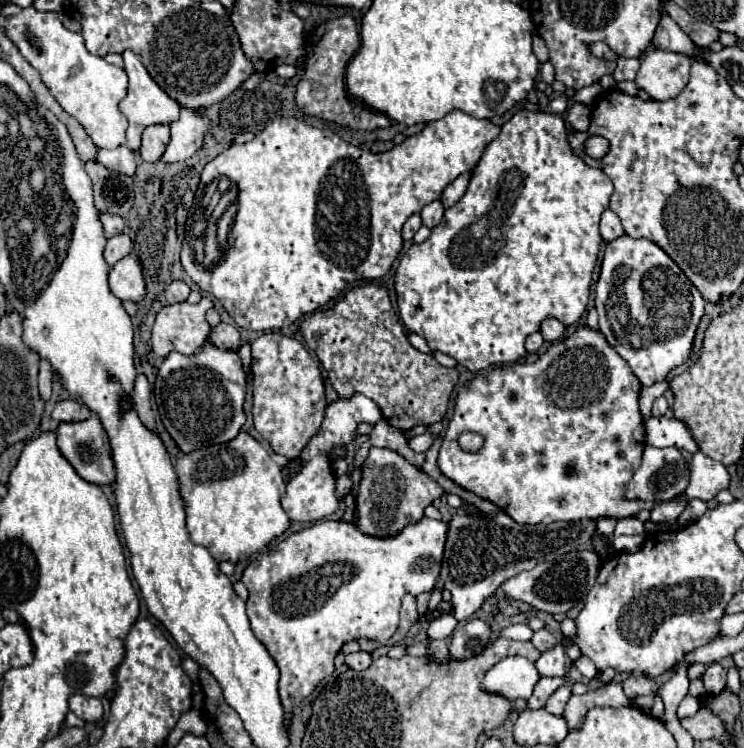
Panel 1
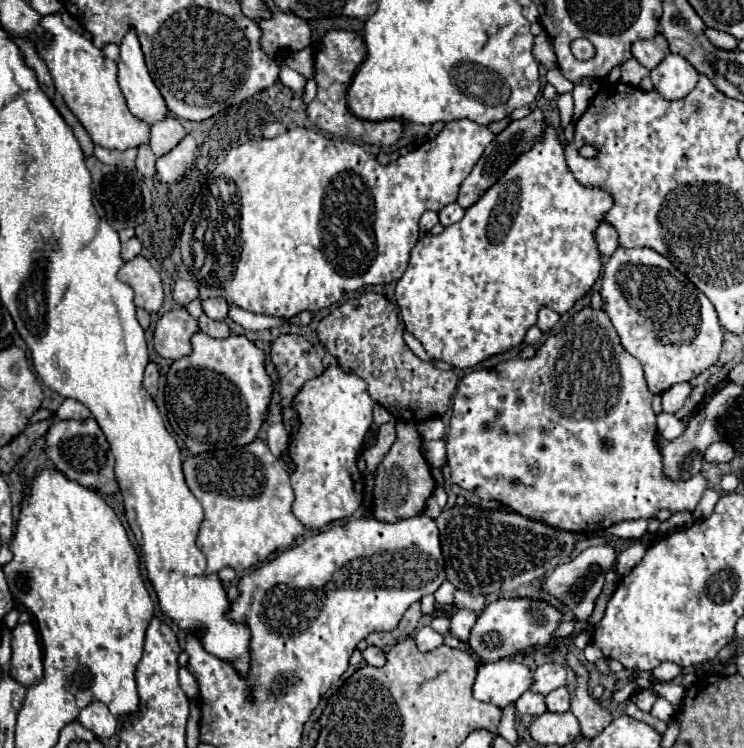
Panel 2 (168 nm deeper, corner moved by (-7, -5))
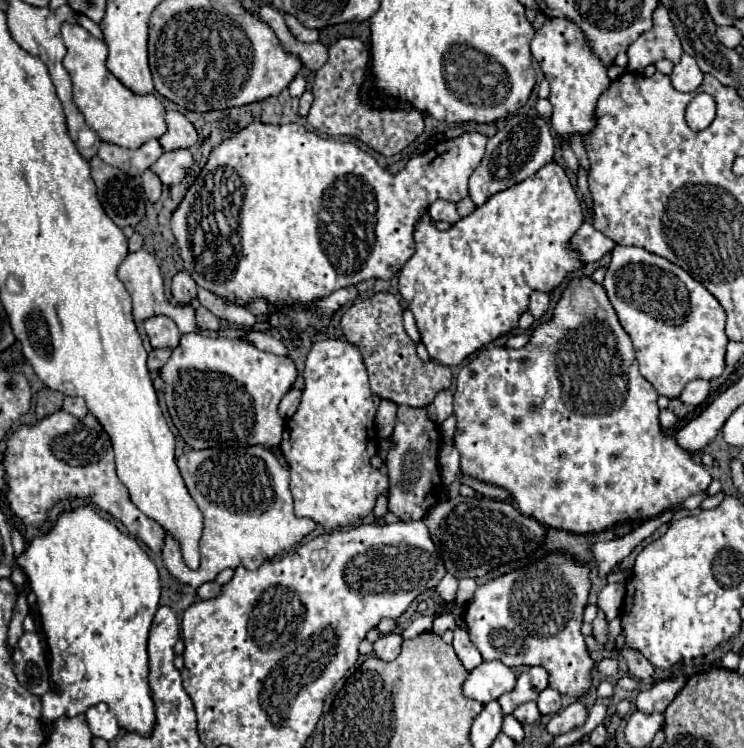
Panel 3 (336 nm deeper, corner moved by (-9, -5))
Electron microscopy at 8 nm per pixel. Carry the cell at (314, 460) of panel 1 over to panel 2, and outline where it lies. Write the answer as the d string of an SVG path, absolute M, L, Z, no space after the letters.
M332 366L332 368L324 370L322 376L306 382L304 388L300 390L300 394L296 396L296 410L300 416L300 432L296 434L292 448L290 448L290 458L296 464L296 470L290 476L294 494L296 494L292 512L306 528L320 530L320 528L332 524L334 520L352 516L358 510L358 506L362 502L362 486L358 484L358 476L362 476L362 474L358 472L356 456L358 456L358 450L372 426L372 408L374 408L374 400L368 396L366 382L362 378L358 378L356 374L342 372L340 366Z

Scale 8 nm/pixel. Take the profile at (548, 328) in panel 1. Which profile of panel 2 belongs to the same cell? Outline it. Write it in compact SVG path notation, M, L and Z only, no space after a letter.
M542 308L542 310L538 312L538 324L536 324L536 326L538 326L542 332L550 332L558 322L560 322L560 316L558 316L554 310Z

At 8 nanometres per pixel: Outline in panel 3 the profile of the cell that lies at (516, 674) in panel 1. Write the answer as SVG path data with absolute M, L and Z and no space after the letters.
M494 660L494 662L482 662L480 666L468 672L468 678L462 686L462 694L466 698L478 700L480 704L486 704L510 692L514 686L516 686L514 670Z

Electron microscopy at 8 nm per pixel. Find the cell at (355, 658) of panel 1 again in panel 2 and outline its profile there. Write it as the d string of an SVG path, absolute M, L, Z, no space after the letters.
M368 646L368 648L362 652L362 658L364 658L370 666L376 666L376 668L384 666L384 662L386 662L384 652L382 652L380 648L376 648L376 646Z

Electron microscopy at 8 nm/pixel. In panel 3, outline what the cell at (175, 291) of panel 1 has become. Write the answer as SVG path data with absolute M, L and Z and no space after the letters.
M176 272L172 278L172 296L176 302L188 304L192 298L196 298L196 282L188 272Z

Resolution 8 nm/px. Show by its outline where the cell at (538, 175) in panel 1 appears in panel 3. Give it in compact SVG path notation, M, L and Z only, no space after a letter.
M556 162L546 164L522 184L494 194L486 204L456 222L446 232L440 232L430 222L430 214L426 210L420 220L416 220L416 252L400 270L398 288L416 318L422 342L430 358L444 366L456 366L488 342L516 328L520 314L528 310L530 292L550 292L560 286L568 272L582 266L578 254L570 248L570 238L576 234L580 224L582 204L564 168Z

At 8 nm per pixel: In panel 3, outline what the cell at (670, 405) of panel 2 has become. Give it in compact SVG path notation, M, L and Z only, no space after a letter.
M692 380L678 398L686 404L698 406L708 398L708 392L710 392L710 382L708 380Z

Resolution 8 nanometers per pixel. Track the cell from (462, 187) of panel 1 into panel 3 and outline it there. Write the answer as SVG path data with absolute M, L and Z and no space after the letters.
M516 114L506 122L502 130L498 130L488 140L484 160L470 176L470 198L474 200L476 206L482 206L492 194L524 182L552 160L554 160L554 136L550 124L542 116L532 118L532 116Z

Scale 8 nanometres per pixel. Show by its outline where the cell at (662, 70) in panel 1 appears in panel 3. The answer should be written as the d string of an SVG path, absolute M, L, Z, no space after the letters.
M688 54L682 56L682 60L672 70L672 84L680 92L694 92L702 84L702 70L698 68L696 60Z

